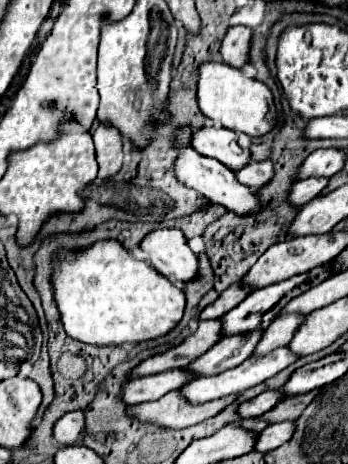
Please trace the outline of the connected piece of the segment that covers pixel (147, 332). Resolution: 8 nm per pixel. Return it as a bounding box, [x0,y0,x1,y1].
[52,239,184,345]

